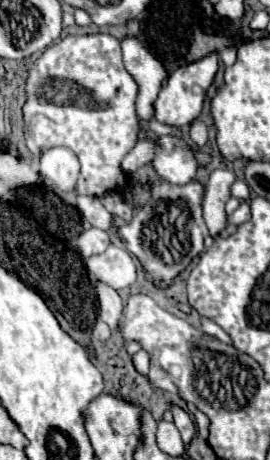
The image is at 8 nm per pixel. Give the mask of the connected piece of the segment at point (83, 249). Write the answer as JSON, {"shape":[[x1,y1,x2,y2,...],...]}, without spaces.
{"shape":[[90,228,78,236,78,252,82,258,90,258,102,254,110,246,110,236,104,230]]}

